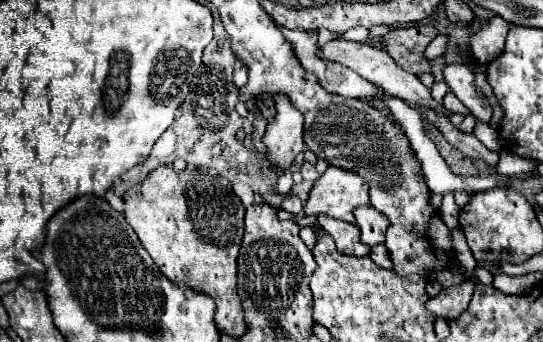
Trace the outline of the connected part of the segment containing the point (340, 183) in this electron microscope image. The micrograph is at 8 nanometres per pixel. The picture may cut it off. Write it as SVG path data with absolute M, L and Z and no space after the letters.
M333 165L315 181L305 201L307 215L329 215L347 223L355 223L353 209L369 205L369 187L355 171L337 169Z

